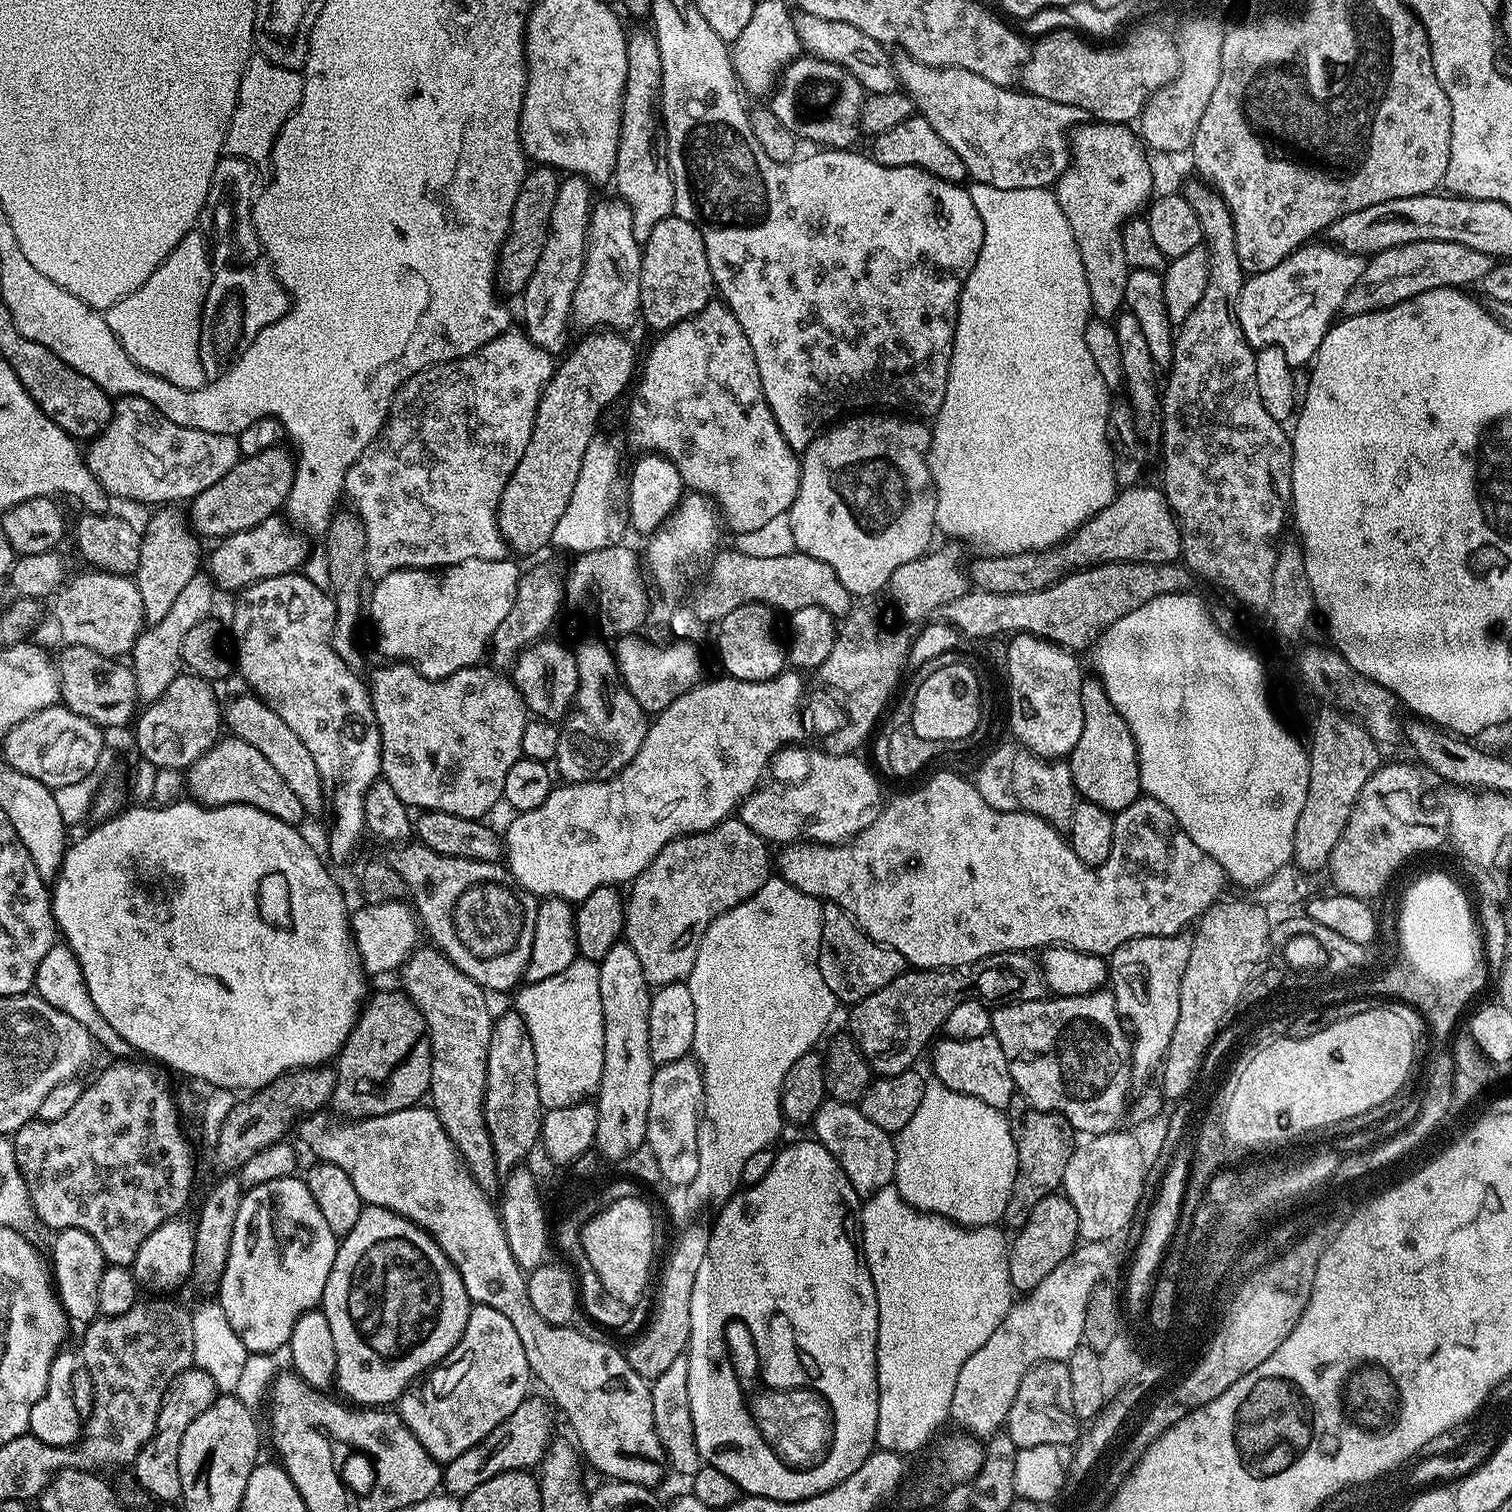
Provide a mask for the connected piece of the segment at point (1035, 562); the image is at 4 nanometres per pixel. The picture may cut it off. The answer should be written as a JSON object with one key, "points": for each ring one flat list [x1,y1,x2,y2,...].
{"points":[[1141,482,1135,488,1120,488,1116,497,1098,514,1091,516,1077,532,1073,532,1063,546,1009,556,983,555,982,560,973,566,971,563,971,587,990,594,1030,594,1055,584,1067,568,1079,570,1101,562,1171,564,1179,561,1182,553,1176,515,1172,513,1163,491,1159,487,1147,488,1146,484]]}

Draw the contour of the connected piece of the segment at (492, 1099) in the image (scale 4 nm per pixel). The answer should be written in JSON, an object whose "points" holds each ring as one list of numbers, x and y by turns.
{"points":[[509,1010,495,1017,490,1034,484,1091,484,1126,490,1136,496,1166,511,1170,540,1139,542,1105,536,1081,534,1046,519,1012]]}

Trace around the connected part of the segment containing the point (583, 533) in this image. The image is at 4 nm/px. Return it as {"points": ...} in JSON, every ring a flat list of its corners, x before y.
{"points":[[597,434,588,443,584,455,584,470,579,472,580,484,574,488,570,505,562,514,552,535,552,544,572,552,571,554,580,555,602,549,619,537,617,534,620,518,616,508,618,494,615,488,610,486,615,482,616,474,612,470,606,470,608,465,617,460,618,452,602,436]]}

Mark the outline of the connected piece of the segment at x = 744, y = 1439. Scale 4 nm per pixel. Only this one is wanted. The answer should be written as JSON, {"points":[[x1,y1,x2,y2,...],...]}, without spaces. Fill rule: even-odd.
{"points":[[814,1138,800,1140,789,1148,779,1149,776,1152,774,1166,770,1166,770,1174,762,1178,762,1182,747,1185,743,1190,737,1191,729,1200,725,1200,720,1212,716,1216,716,1225,711,1225,708,1234,706,1254,702,1258,702,1266,698,1270,698,1278,694,1278,694,1294,690,1294,690,1338,688,1339,688,1365,690,1366,690,1379,686,1382,686,1394,690,1394,690,1418,694,1422,694,1442,698,1446,698,1454,704,1464,714,1466,714,1470,722,1470,726,1478,730,1478,740,1488,741,1493,775,1500,805,1500,811,1496,822,1494,838,1482,850,1478,862,1462,877,1447,876,1427,878,1426,878,1378,876,1377,876,1339,878,1338,878,1302,874,1282,870,1278,870,1270,864,1262,861,1245,858,1243,858,1216,854,1205,858,1197,854,1186,846,1178,842,1166],[731,1320,741,1320,748,1327,752,1335,752,1344,756,1347,756,1356,760,1359,758,1371,772,1384,816,1384,816,1388,824,1388,828,1392,828,1400,832,1400,832,1408,836,1408,836,1452,828,1456,828,1464,824,1468,816,1468,816,1472,808,1472,808,1476,792,1476,792,1472,784,1472,772,1456,768,1456,768,1448,760,1444,760,1436,756,1436,756,1428,748,1424,748,1416,744,1416,744,1408,740,1408,740,1392,736,1392,736,1379,734,1374,737,1369,728,1357,728,1348,724,1345,724,1327]]}

